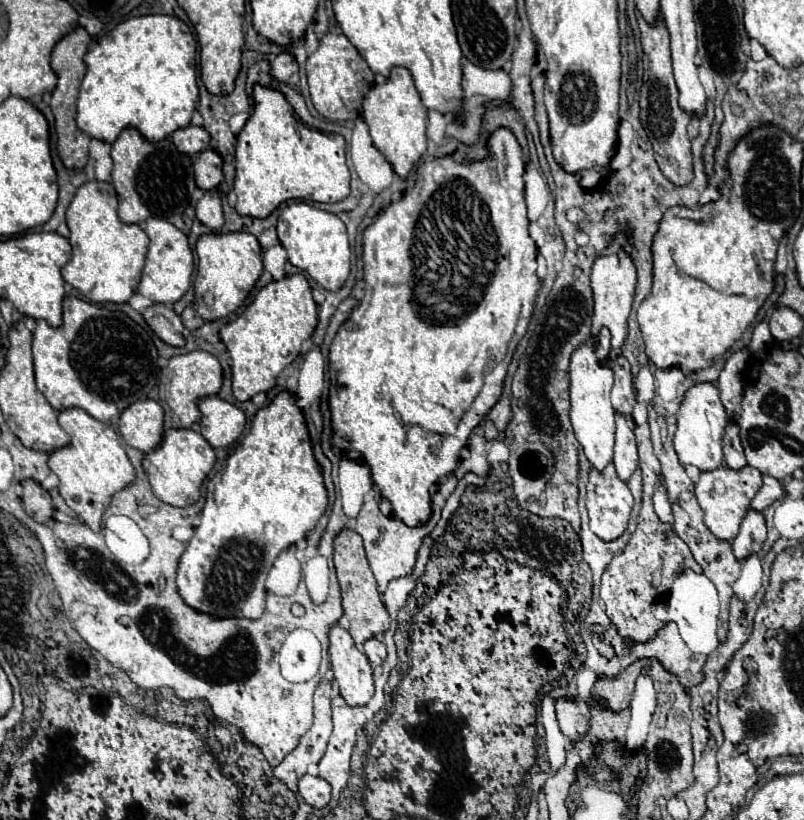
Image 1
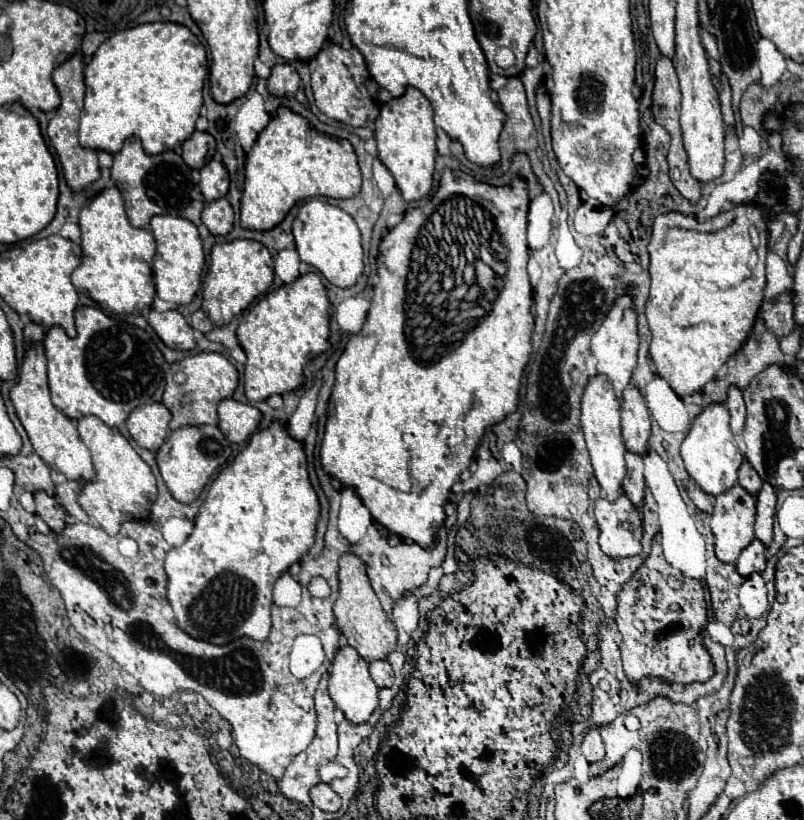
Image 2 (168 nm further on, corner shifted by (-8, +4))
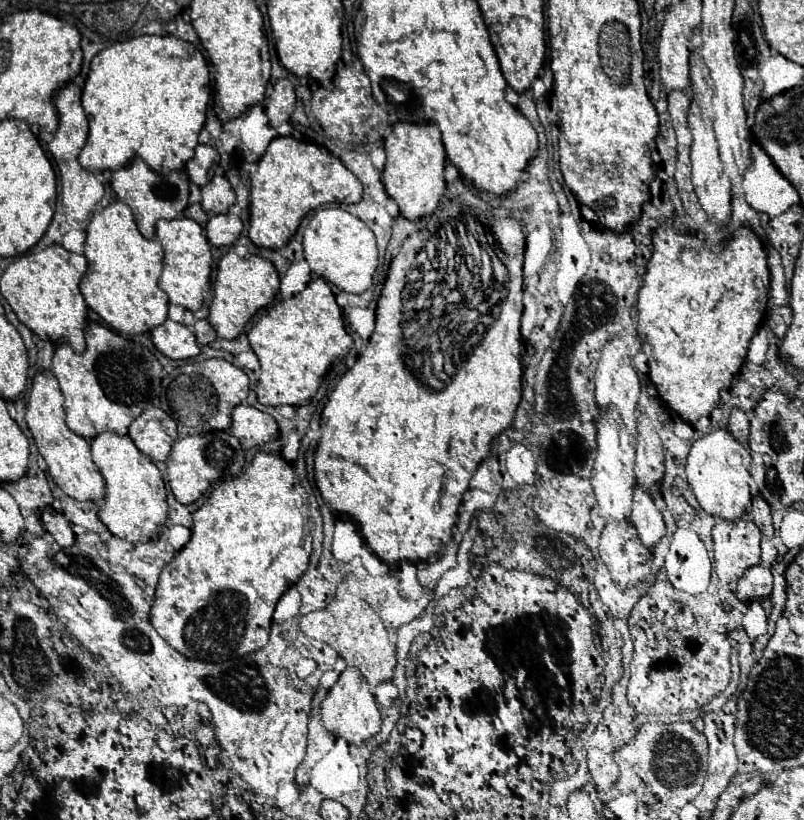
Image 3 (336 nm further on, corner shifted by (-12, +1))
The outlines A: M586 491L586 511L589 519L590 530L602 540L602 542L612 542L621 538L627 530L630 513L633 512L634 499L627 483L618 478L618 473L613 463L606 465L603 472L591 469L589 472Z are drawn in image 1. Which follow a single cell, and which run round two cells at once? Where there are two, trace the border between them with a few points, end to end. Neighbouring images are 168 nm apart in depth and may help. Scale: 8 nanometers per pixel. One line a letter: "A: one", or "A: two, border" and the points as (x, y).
A: one

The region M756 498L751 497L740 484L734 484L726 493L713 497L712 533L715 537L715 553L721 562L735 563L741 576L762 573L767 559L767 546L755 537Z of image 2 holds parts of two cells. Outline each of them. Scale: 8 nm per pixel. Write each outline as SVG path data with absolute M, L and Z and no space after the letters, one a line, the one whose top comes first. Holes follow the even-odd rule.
M734 484L726 493L713 497L712 533L715 537L715 553L721 562L735 563L741 550L755 538L756 498L751 497L740 484Z
M755 537L749 546L745 546L735 562L736 569L741 576L747 577L751 574L762 573L765 569L767 559L767 546L763 545L759 538Z

